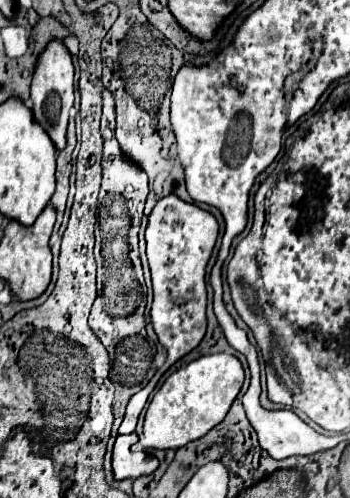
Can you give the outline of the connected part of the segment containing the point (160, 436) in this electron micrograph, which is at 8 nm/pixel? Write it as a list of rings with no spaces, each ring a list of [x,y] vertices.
[[[203,355],[171,373],[149,403],[141,445],[147,449],[179,449],[219,425],[243,387],[243,365],[235,355]]]

